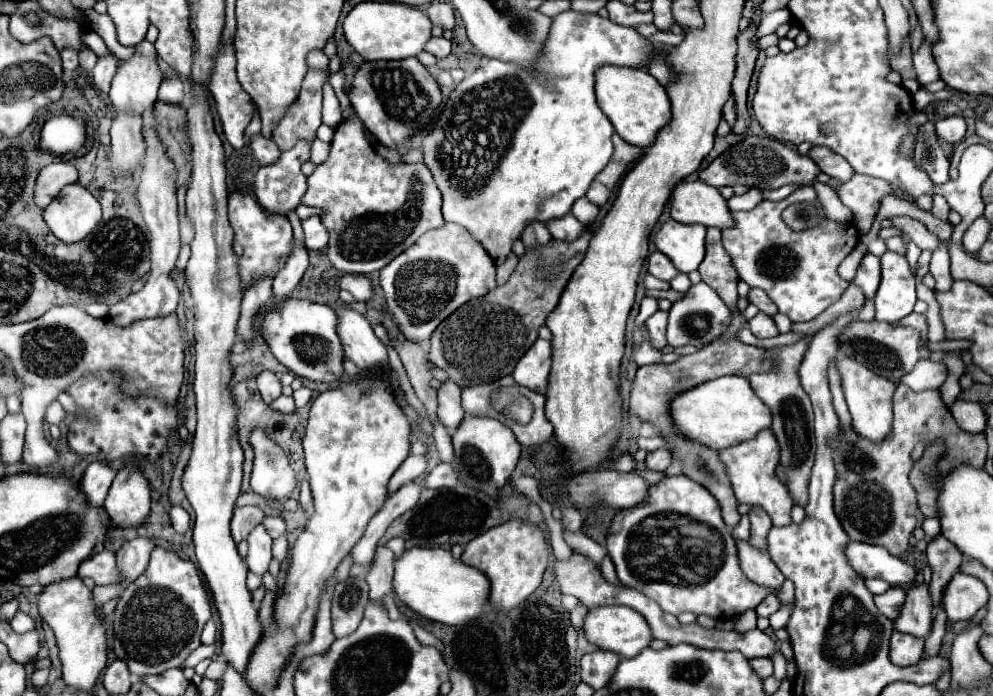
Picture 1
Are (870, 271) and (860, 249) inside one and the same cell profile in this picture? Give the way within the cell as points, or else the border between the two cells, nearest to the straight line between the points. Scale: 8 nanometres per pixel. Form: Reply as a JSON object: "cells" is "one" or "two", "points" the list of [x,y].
{"cells":"two","points":[[851,283],[857,274],[857,269],[861,266],[863,257],[869,253]]}

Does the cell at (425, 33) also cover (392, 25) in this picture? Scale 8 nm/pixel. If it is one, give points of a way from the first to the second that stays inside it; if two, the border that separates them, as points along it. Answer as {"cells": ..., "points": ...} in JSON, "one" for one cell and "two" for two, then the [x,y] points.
{"cells":"one","points":[[408,28]]}

